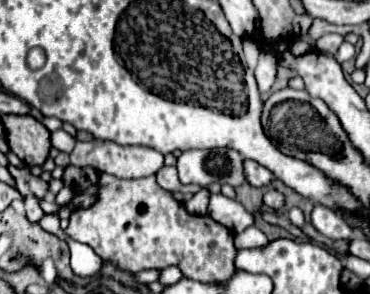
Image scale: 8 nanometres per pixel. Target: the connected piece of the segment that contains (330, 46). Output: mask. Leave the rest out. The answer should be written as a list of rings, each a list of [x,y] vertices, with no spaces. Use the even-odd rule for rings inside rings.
[[[326,35],[326,37],[322,37],[322,39],[316,41],[316,49],[320,53],[326,53],[326,55],[336,55],[336,51],[338,51],[338,47],[340,47],[342,41],[344,39],[338,37],[338,35]]]

